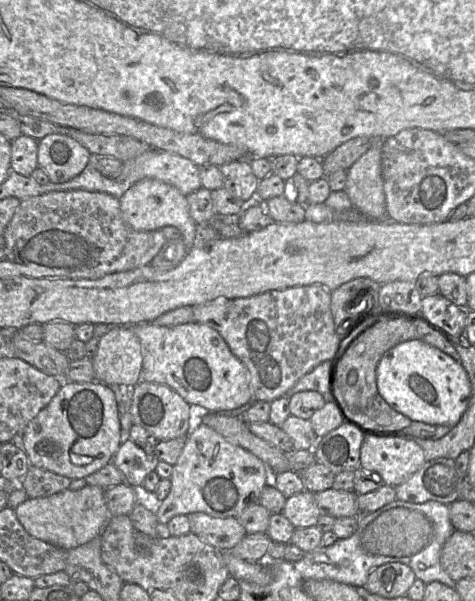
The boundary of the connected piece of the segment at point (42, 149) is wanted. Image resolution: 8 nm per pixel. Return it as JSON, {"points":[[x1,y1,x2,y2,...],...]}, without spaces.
{"points":[[52,133,38,141,37,161,51,183,64,183,84,171,91,153,70,136]]}

